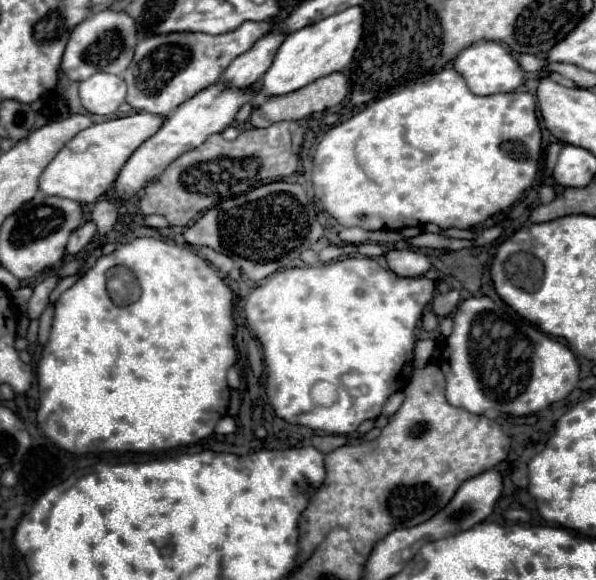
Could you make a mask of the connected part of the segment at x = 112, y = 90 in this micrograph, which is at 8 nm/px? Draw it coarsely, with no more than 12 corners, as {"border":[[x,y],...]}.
{"border":[[97,72],[79,84],[81,104],[107,116],[125,102],[121,76]]}

